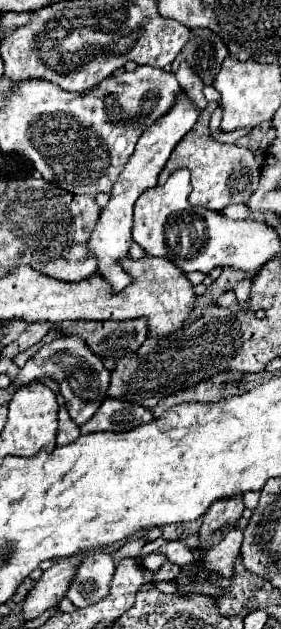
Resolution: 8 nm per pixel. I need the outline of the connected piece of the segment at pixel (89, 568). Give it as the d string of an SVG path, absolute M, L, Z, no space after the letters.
M110 554L88 556L74 572L74 578L66 590L66 598L78 606L90 606L104 598L110 590L110 580L114 574L114 562Z

